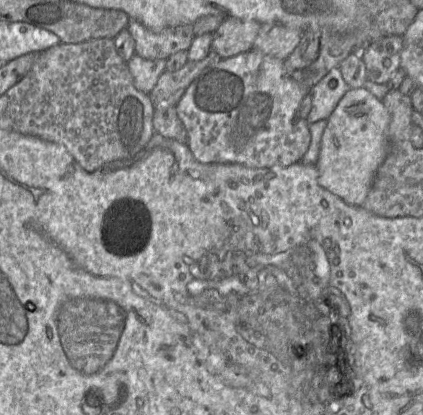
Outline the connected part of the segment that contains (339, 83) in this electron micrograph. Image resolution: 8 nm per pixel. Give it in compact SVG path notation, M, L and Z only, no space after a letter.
M338 67L331 69L309 89L312 107L306 120L309 124L327 120L351 87L346 84Z

